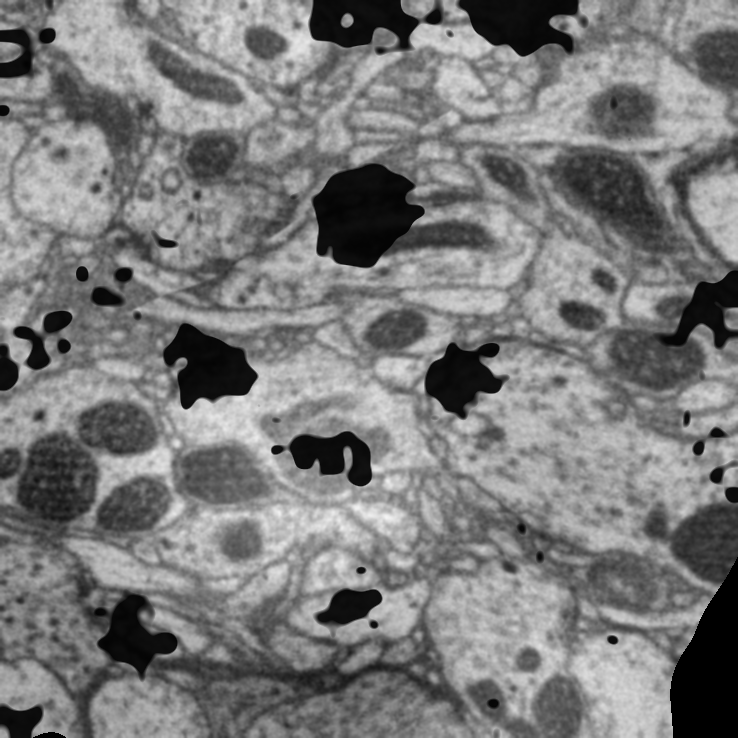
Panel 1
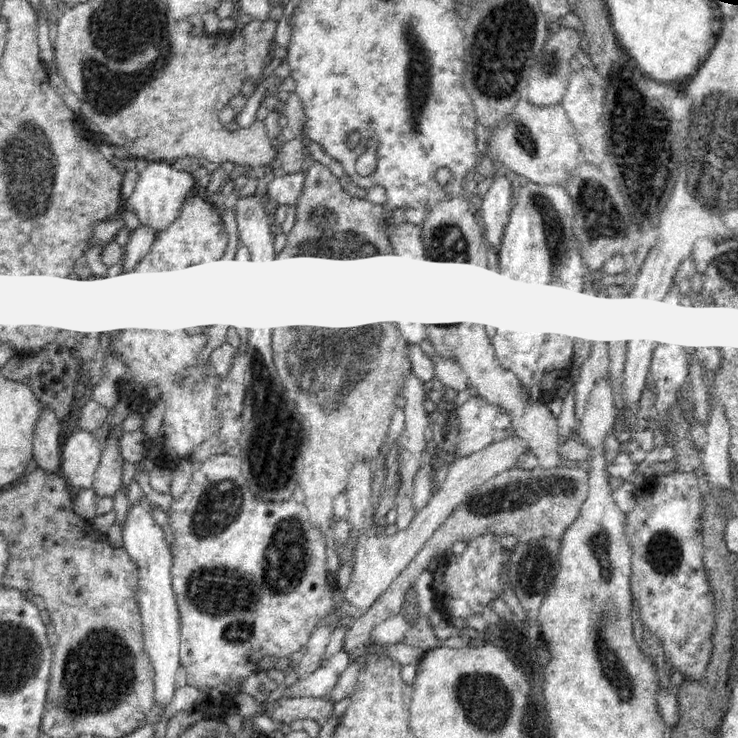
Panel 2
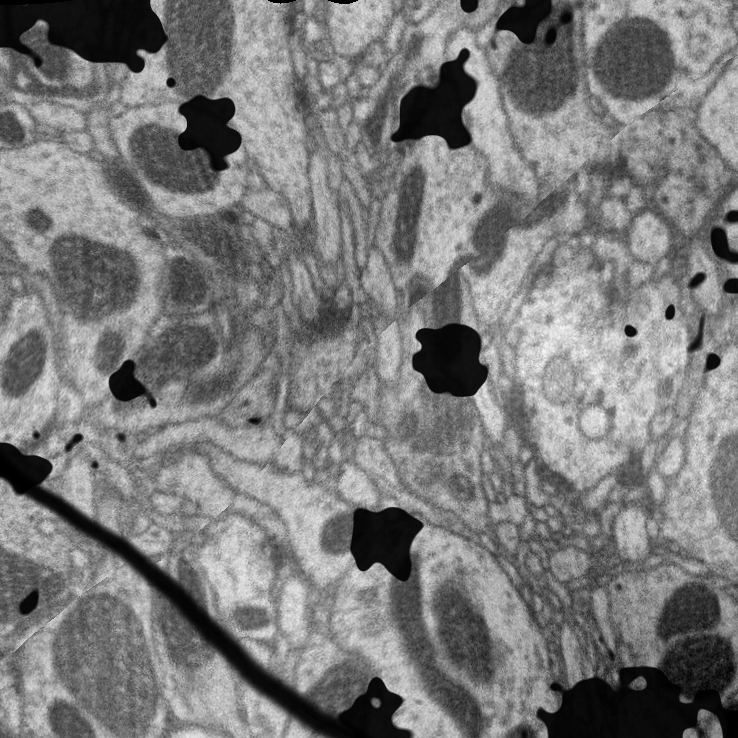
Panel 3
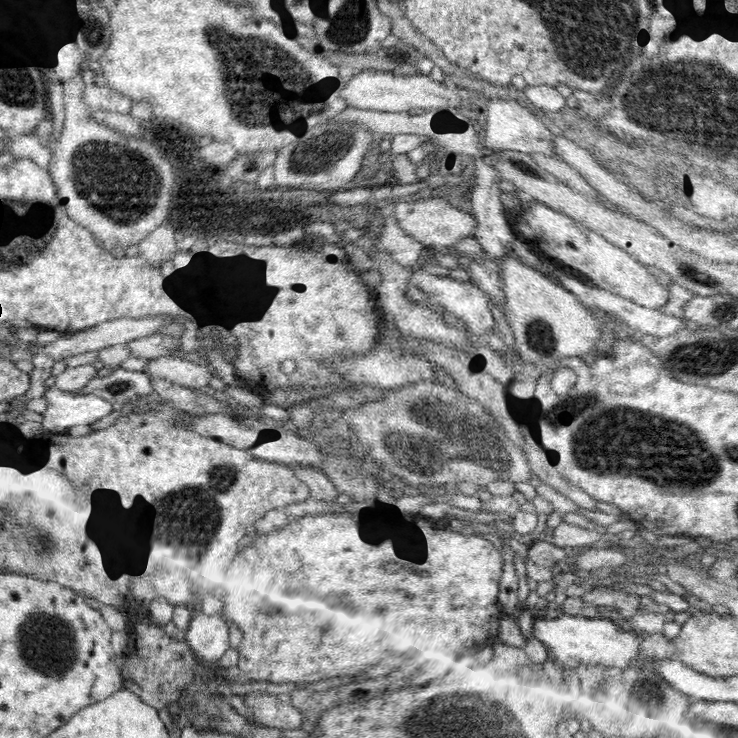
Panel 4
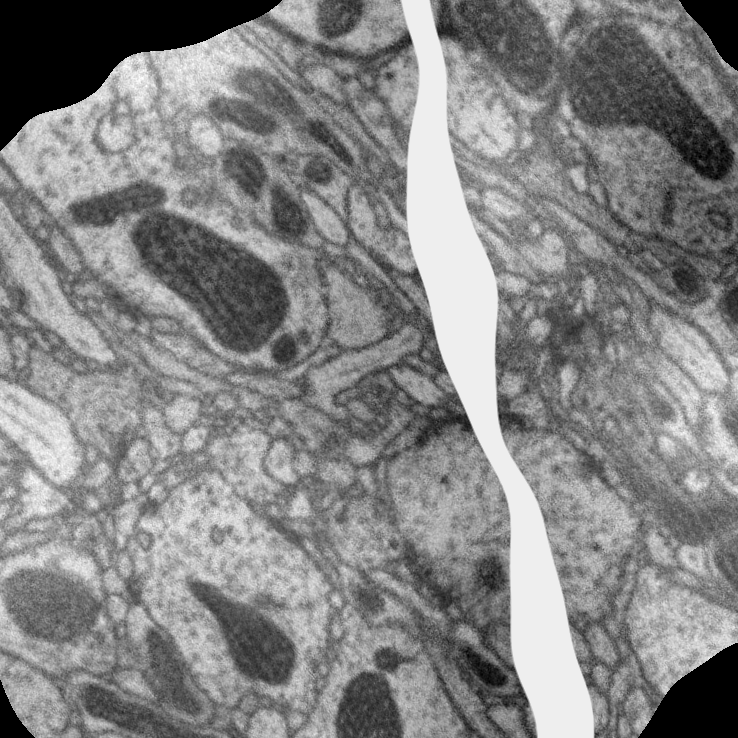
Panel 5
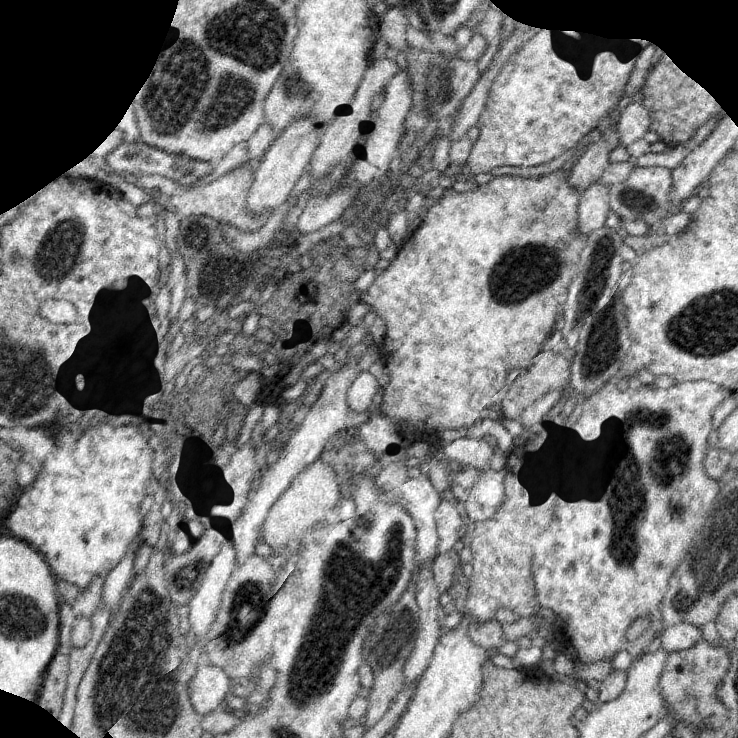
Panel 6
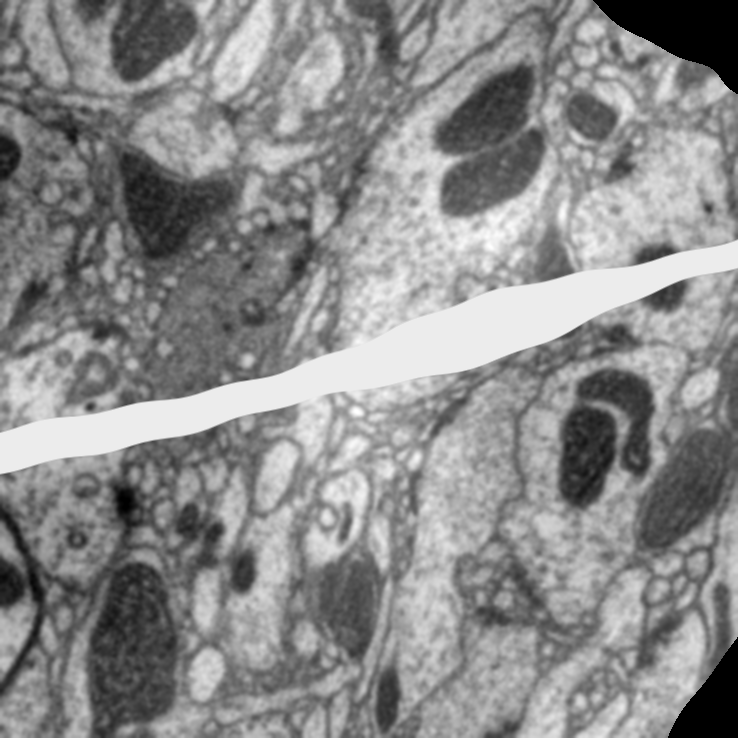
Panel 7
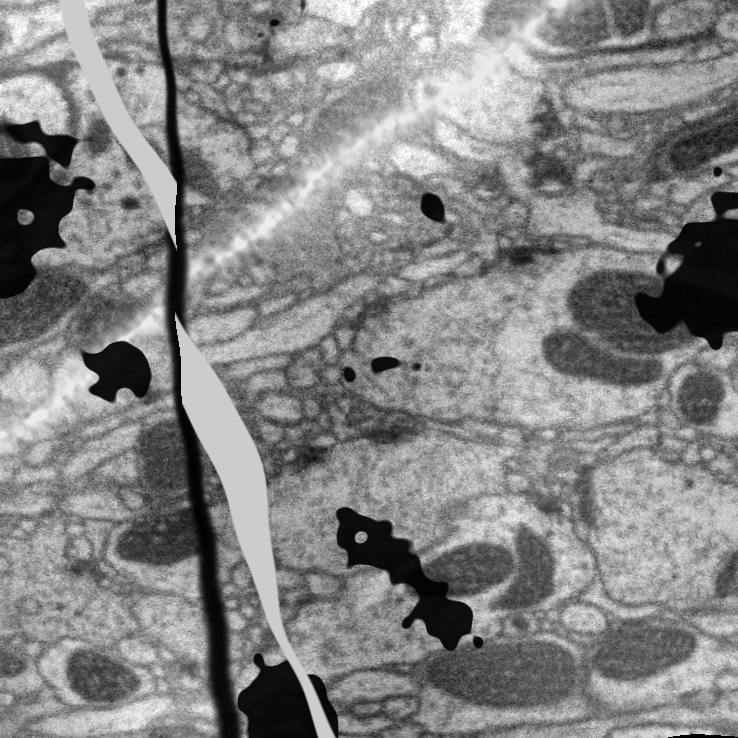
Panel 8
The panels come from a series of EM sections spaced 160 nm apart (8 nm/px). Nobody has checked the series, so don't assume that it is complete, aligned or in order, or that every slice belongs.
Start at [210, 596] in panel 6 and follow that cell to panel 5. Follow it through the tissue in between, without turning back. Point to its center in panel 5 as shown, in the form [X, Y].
[332, 227]

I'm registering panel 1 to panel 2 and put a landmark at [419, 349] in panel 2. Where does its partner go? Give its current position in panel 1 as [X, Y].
[347, 351]

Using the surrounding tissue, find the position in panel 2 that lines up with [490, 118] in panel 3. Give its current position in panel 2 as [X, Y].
[155, 650]

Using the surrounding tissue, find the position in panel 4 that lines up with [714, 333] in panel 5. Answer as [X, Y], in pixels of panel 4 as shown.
[353, 60]

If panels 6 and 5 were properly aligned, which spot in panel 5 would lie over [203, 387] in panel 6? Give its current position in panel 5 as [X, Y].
[540, 237]

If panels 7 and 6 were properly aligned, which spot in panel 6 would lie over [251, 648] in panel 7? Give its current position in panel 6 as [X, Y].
[257, 666]

